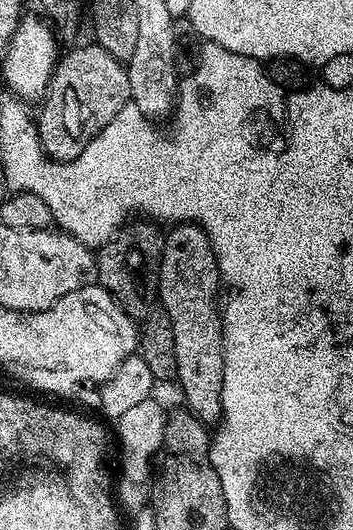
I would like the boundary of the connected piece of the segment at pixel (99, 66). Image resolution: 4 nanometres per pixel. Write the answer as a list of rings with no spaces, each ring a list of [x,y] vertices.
[[[89,41],[66,54],[63,52],[39,104],[40,115],[38,111],[35,116],[45,153],[56,161],[76,159],[78,153],[82,153],[82,149],[86,149],[86,145],[90,145],[90,141],[98,137],[98,133],[102,133],[102,129],[106,129],[106,125],[110,125],[114,116],[130,102],[132,94],[127,66],[99,43]]]

